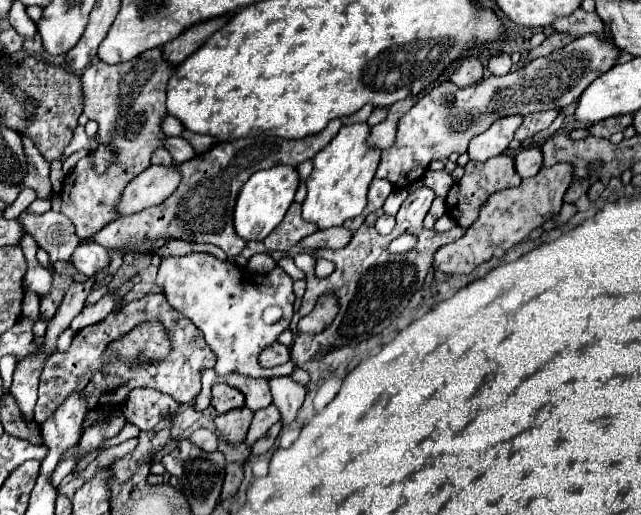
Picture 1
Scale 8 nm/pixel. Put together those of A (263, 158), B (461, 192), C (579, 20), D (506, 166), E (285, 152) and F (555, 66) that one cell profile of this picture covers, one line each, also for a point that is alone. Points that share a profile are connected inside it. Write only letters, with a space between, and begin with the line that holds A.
A E
B D
C
F

